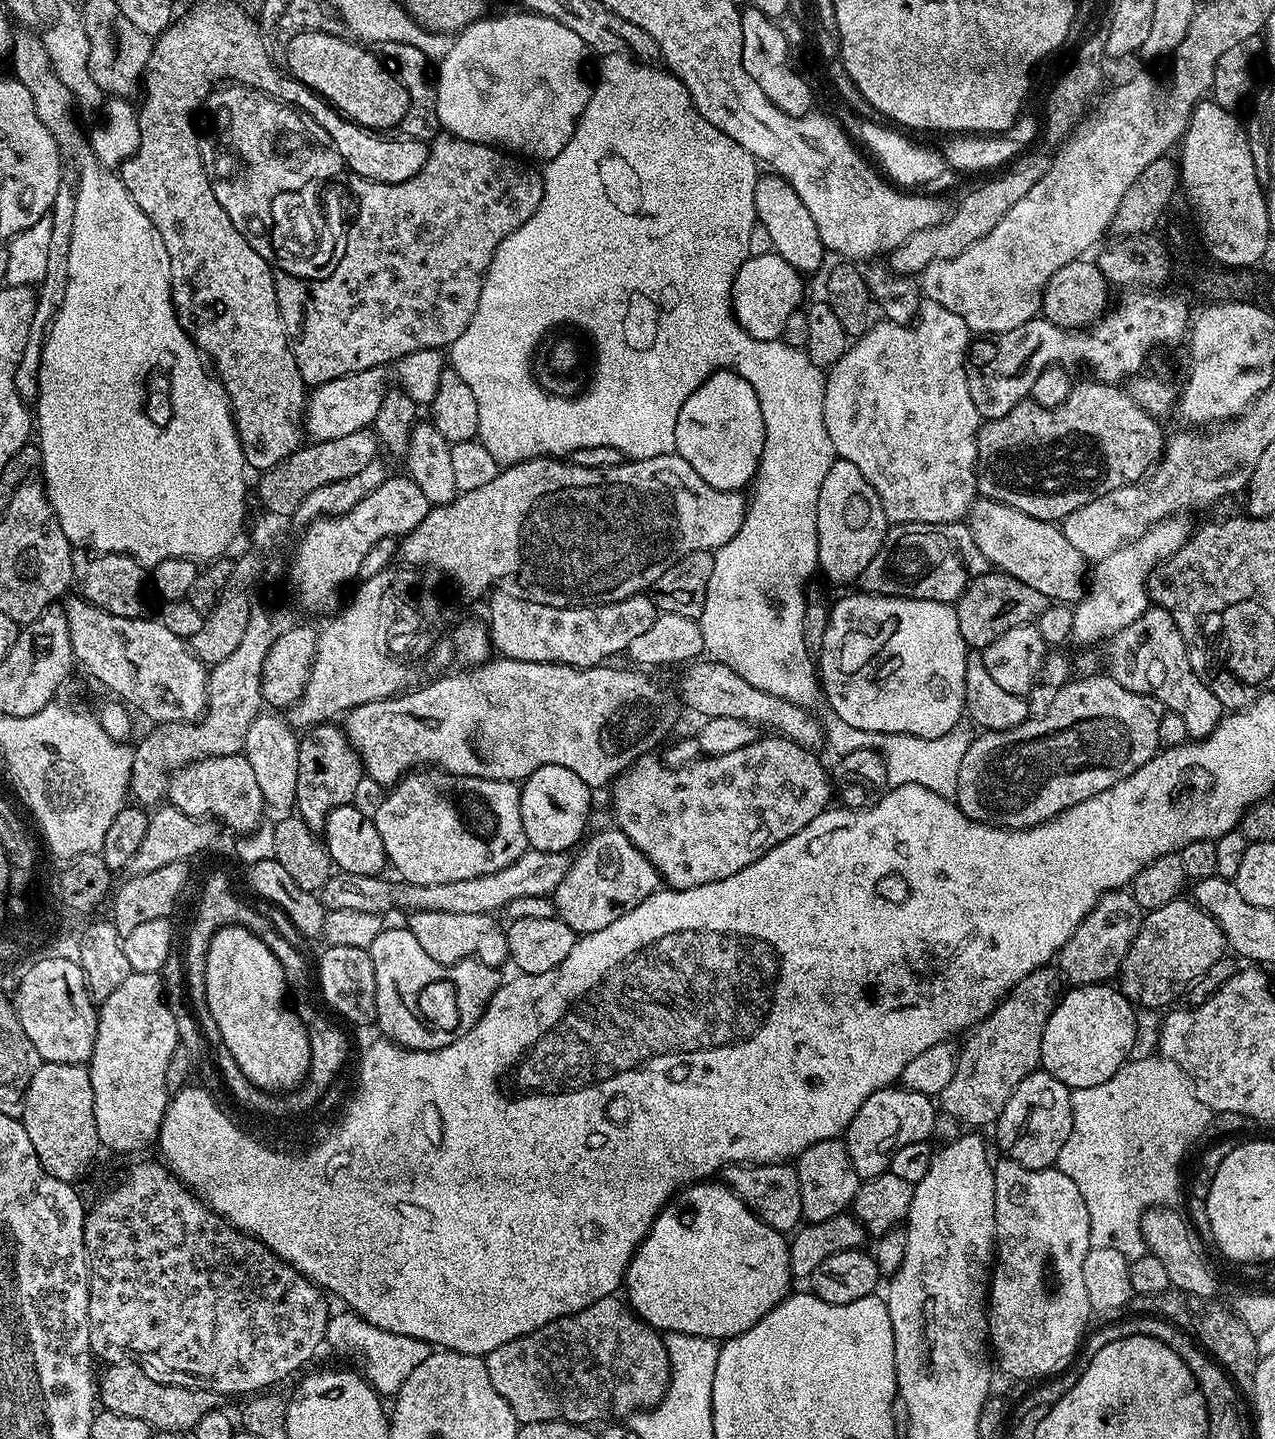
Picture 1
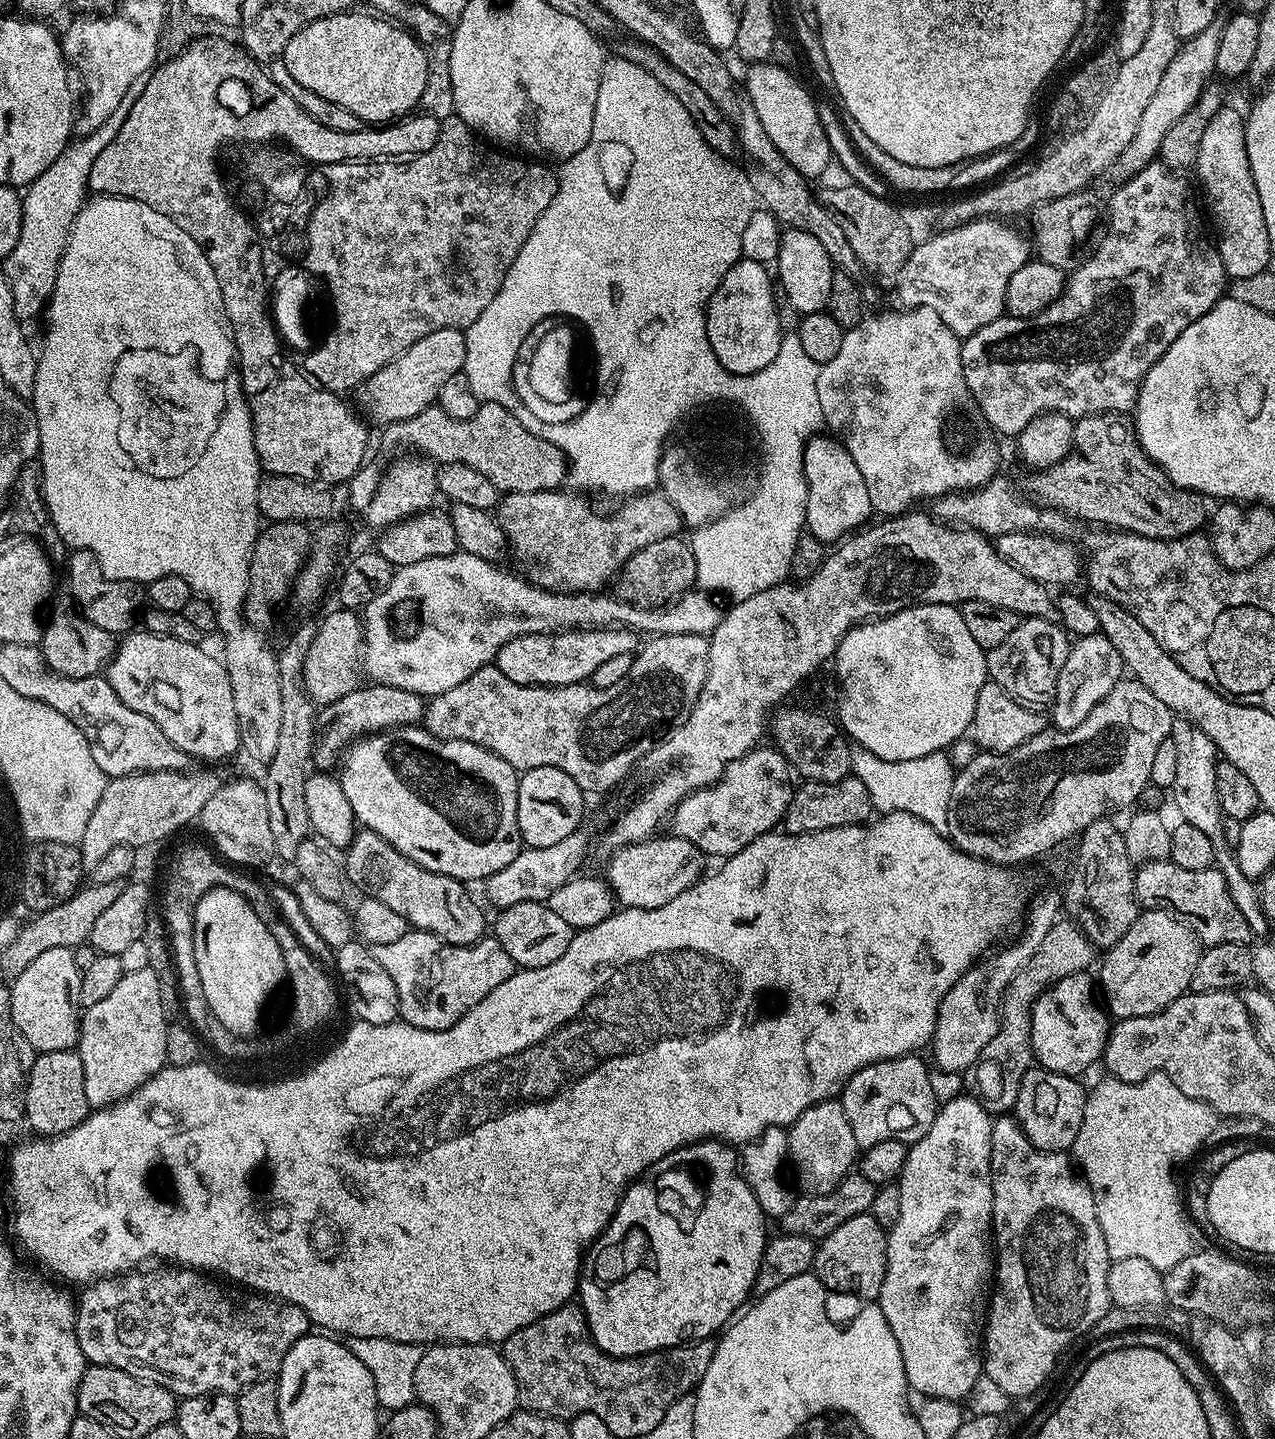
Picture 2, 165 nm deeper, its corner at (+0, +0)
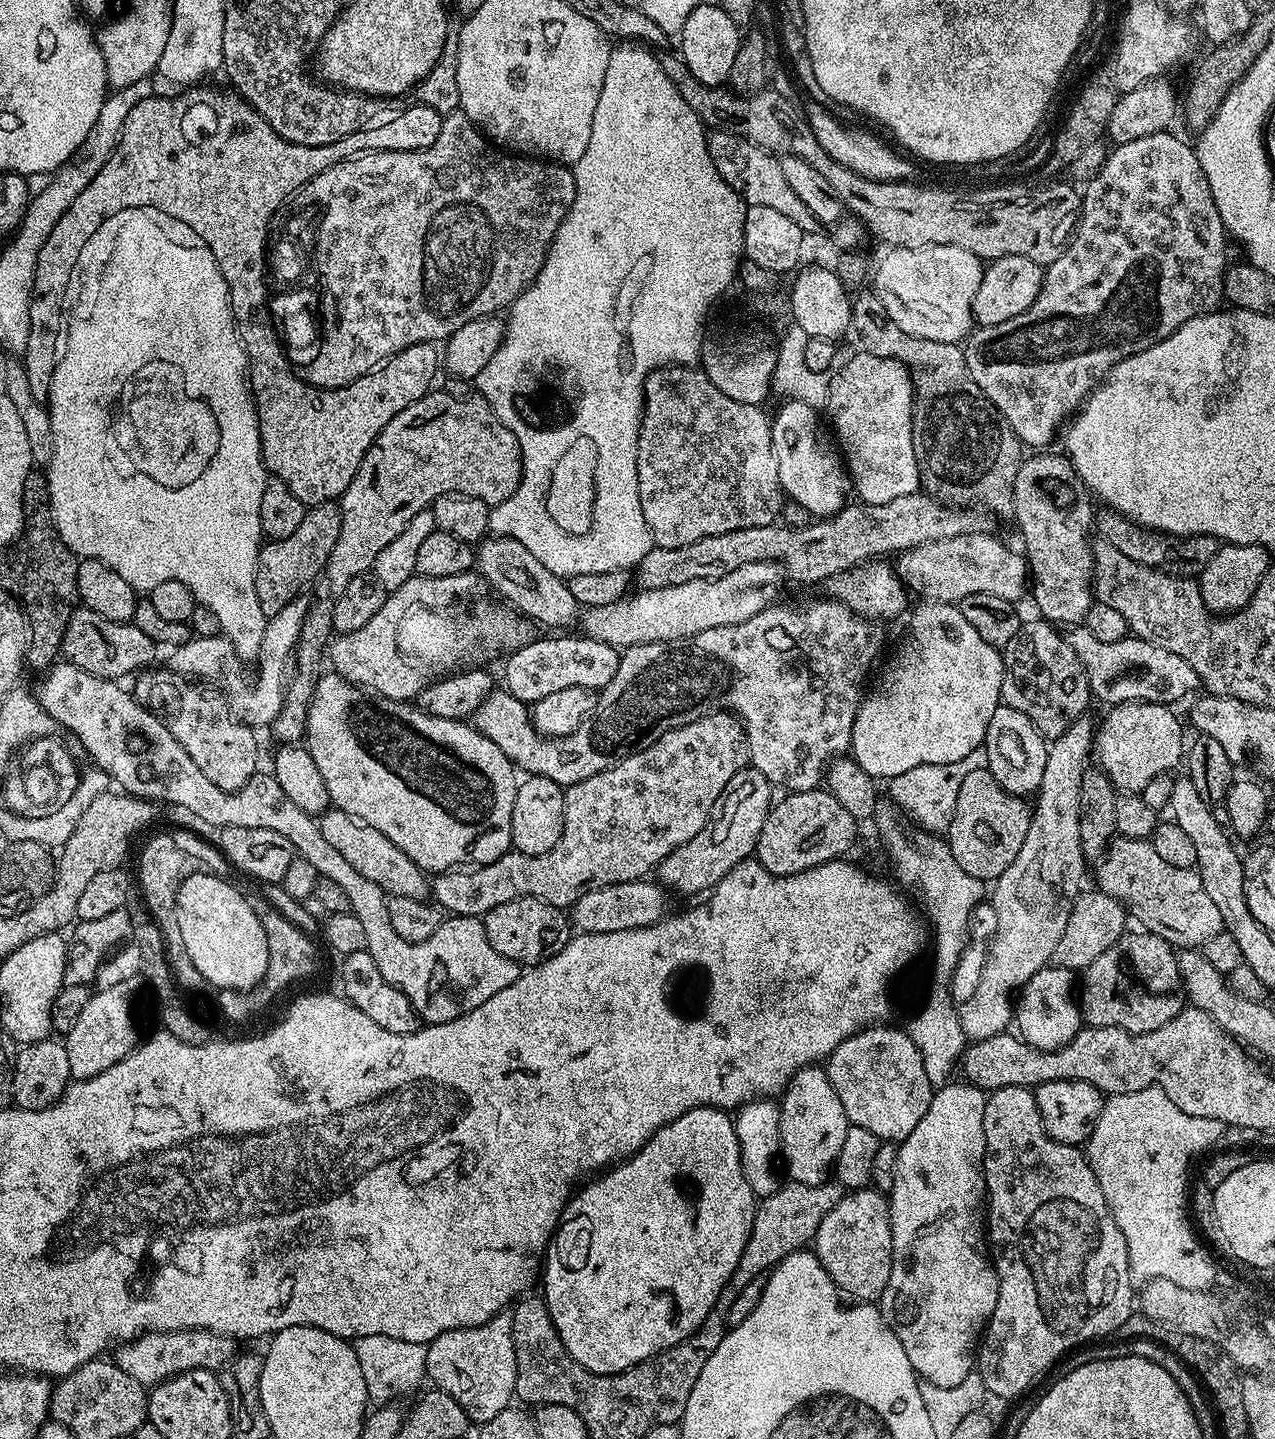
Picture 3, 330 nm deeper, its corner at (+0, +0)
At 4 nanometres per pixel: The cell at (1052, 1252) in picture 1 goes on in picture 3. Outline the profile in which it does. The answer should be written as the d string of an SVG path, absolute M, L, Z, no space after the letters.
M1006 1086L997 1088L984 1101L982 1114L982 1130L984 1131L984 1187L986 1189L986 1240L990 1245L990 1255L996 1266L998 1278L998 1302L994 1306L994 1314L989 1318L978 1344L978 1371L984 1380L984 1387L989 1393L1001 1396L1004 1400L1012 1400L1023 1394L1027 1388L1036 1384L1036 1379L1050 1369L1069 1352L1095 1341L1095 1336L1108 1338L1119 1333L1122 1322L1134 1314L1134 1281L1130 1274L1130 1262L1126 1250L1126 1238L1122 1230L1114 1222L1110 1210L1106 1206L1106 1198L1102 1194L1102 1186L1098 1186L1098 1178L1094 1178L1094 1170L1088 1164L1088 1157L1075 1144L1063 1144L1051 1140L1046 1134L1046 1126L1042 1126L1042 1114L1038 1114L1036 1093L1031 1088L1022 1086Z

